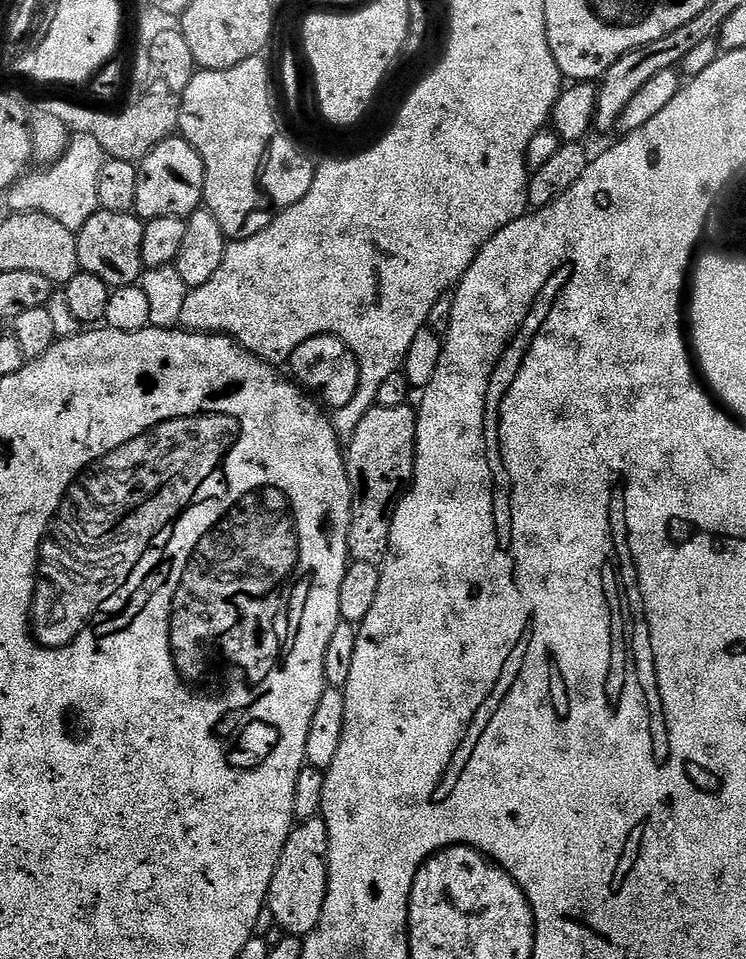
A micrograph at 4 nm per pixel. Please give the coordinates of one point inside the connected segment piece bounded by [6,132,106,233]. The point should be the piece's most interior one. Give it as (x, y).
(67, 189)

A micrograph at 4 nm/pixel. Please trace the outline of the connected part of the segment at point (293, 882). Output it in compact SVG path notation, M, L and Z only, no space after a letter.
M323 819L301 820L292 829L268 887L266 906L273 911L275 925L290 936L307 938L318 926L328 893L328 828Z

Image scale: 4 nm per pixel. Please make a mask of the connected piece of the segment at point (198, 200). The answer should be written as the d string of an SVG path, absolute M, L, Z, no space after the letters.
M183 138L164 140L150 150L138 164L138 198L135 215L147 222L154 218L189 217L204 204L204 163Z

